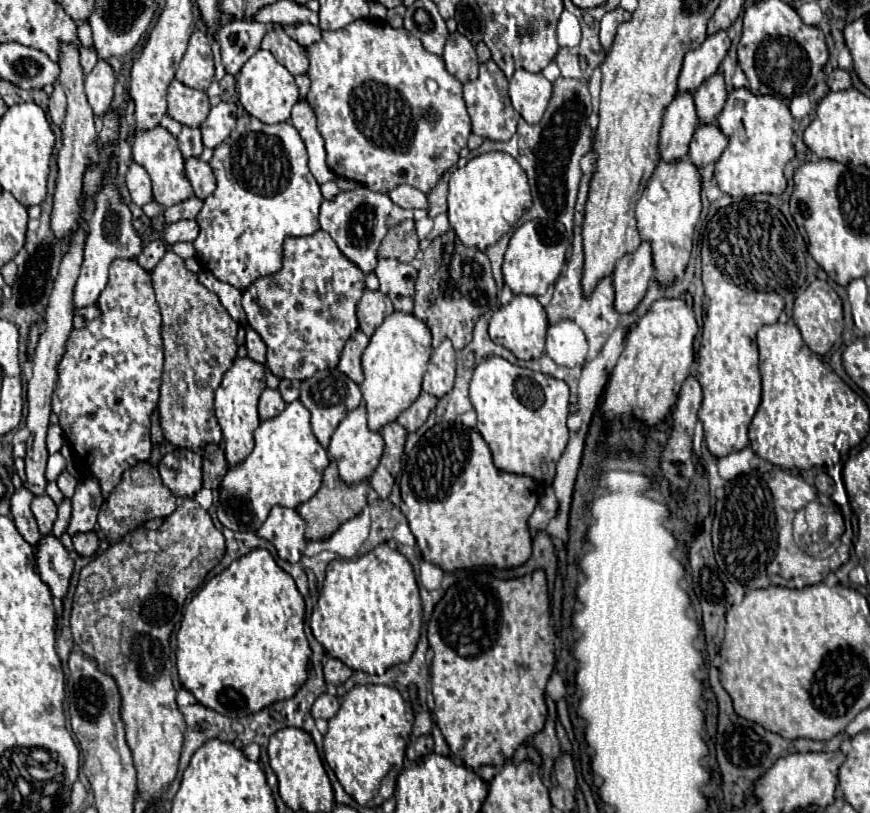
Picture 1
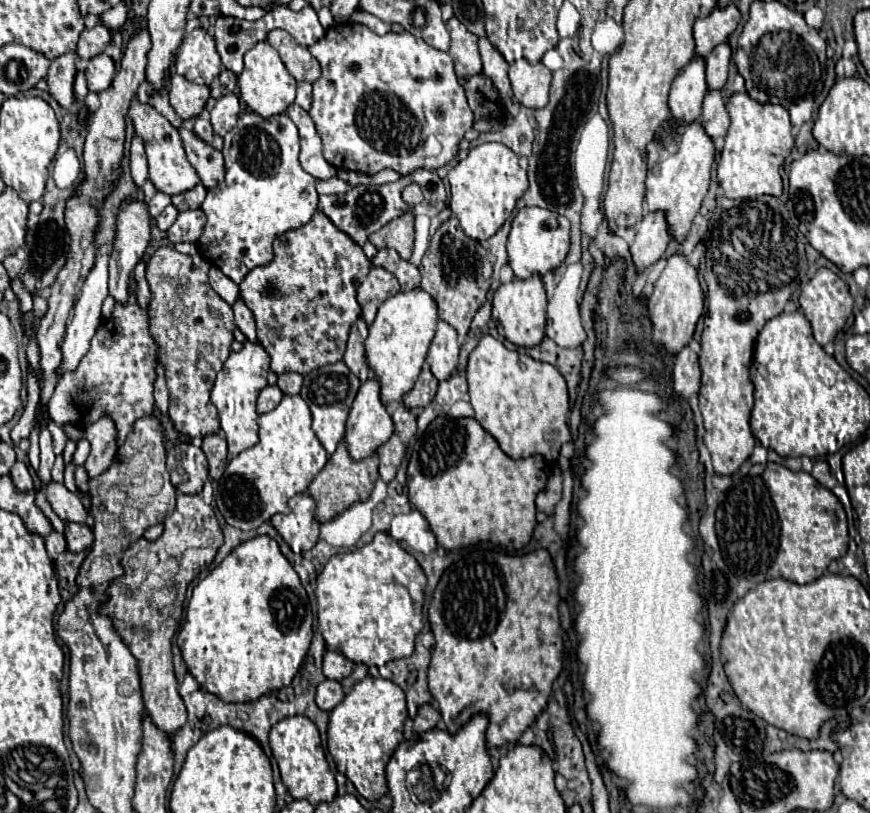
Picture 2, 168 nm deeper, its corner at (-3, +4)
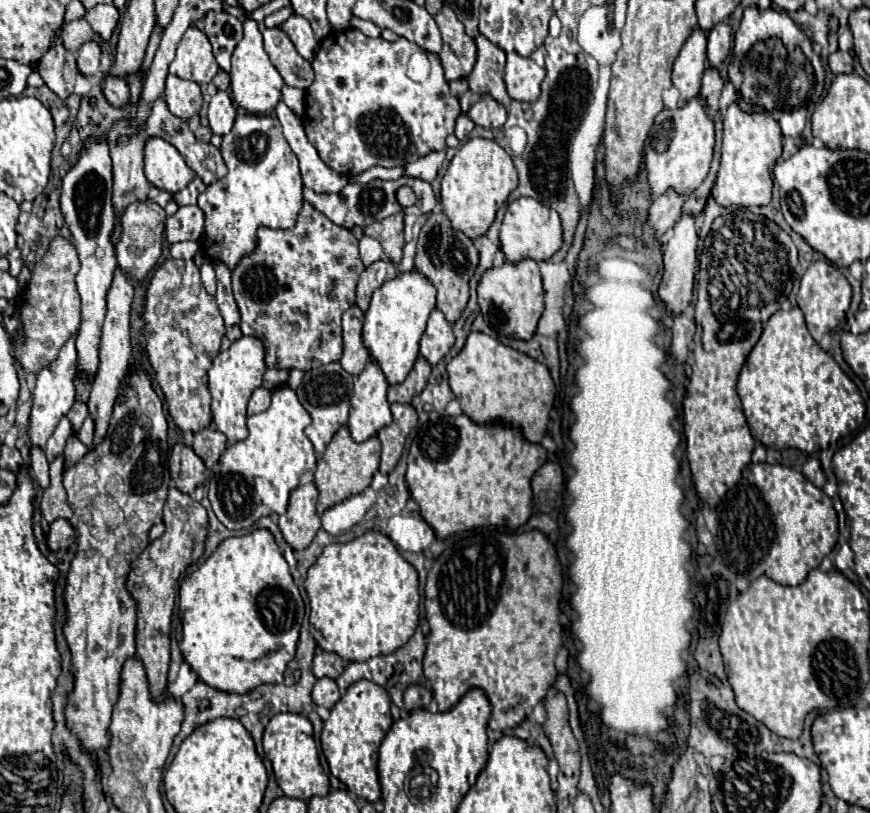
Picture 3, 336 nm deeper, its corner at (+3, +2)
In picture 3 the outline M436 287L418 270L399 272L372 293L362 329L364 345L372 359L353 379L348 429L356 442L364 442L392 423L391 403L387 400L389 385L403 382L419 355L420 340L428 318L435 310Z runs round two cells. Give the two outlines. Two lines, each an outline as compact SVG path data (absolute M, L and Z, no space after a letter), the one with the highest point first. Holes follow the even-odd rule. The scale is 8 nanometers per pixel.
M418 270L399 272L372 293L365 312L362 329L364 345L372 359L378 362L389 385L403 382L419 355L420 340L426 331L428 318L435 310L436 287Z
M374 359L353 379L347 425L354 441L364 442L392 423L388 387L386 375Z

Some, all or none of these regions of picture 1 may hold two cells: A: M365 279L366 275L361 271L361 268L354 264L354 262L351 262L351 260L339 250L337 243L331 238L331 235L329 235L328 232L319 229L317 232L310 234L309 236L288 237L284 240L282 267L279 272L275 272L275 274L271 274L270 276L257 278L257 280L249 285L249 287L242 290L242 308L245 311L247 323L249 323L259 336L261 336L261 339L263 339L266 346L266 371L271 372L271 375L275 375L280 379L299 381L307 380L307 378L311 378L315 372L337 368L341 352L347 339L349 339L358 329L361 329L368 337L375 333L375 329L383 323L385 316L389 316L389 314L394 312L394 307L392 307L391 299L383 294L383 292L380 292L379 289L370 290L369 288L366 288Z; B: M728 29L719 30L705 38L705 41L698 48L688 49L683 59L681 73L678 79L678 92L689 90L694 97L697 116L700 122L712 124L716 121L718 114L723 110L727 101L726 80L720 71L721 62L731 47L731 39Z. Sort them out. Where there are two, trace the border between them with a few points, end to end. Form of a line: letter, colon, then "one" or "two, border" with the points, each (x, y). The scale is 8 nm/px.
A: two, border (365, 287), (355, 307), (359, 328)
B: two, border (719, 71), (717, 70), (712, 73), (692, 93)

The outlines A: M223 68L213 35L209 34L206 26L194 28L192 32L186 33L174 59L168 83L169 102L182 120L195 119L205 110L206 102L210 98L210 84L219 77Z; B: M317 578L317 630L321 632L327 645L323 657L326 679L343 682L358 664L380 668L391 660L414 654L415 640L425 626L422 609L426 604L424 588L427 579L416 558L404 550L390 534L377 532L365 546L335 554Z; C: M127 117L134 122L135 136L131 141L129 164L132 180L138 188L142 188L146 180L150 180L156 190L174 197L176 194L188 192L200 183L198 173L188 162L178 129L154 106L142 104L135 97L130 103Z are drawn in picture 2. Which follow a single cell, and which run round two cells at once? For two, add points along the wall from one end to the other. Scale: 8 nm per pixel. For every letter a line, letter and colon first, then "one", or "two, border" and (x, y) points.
A: two, border (172, 72), (183, 75), (194, 83), (204, 84), (208, 87)
B: two, border (327, 650), (339, 651), (357, 664)
C: two, border (135, 136), (142, 142), (144, 148), (149, 179)

